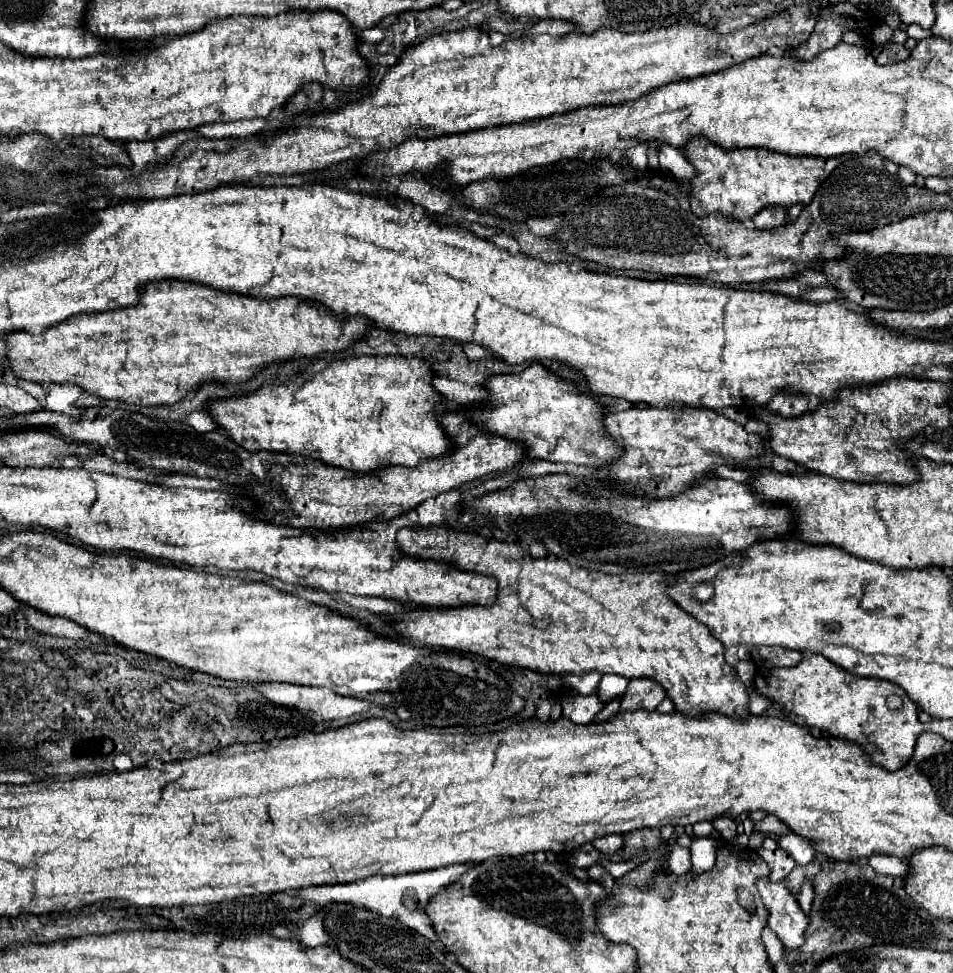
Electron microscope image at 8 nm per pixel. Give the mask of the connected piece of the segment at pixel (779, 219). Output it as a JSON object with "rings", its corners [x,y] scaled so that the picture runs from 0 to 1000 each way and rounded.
{"rings":[[[805,212],[805,216],[799,216],[796,220],[792,220],[790,228],[796,236],[815,234],[824,228],[824,214],[822,212]]]}

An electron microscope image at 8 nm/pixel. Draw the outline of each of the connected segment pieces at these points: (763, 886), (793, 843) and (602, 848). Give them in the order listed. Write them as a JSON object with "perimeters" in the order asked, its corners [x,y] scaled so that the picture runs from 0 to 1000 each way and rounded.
{"perimeters":[[[[799,902],[794,906],[801,929],[807,935],[805,952],[815,960],[826,976],[836,976],[843,972],[843,960],[847,956],[847,939],[841,935],[834,921],[830,921],[822,906],[809,906]]],[[[830,855],[830,857],[824,857],[824,859],[820,859],[820,861],[815,861],[815,869],[817,869],[820,874],[828,876],[828,878],[832,880],[832,884],[834,884],[836,888],[841,888],[841,890],[847,890],[847,888],[853,884],[853,880],[855,880],[853,869],[851,869],[845,861],[834,859],[832,855]]],[[[633,859],[622,865],[624,874],[629,874],[635,880],[643,880],[654,872],[654,861],[652,859]]]]}

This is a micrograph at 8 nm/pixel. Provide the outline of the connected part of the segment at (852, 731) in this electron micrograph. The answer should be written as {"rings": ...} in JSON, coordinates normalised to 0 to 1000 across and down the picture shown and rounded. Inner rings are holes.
{"rings":[[[847,672],[836,684],[830,687],[811,687],[794,693],[792,705],[826,734],[838,738],[838,742],[866,750],[876,758],[887,758],[901,765],[916,783],[931,791],[943,791],[958,779],[960,763],[971,750],[971,744],[966,744],[962,738],[960,721],[945,705],[922,697],[897,695],[861,672]],[[922,705],[927,705],[924,715]],[[935,713],[945,713],[945,728],[937,730],[931,726],[931,715]]]}

